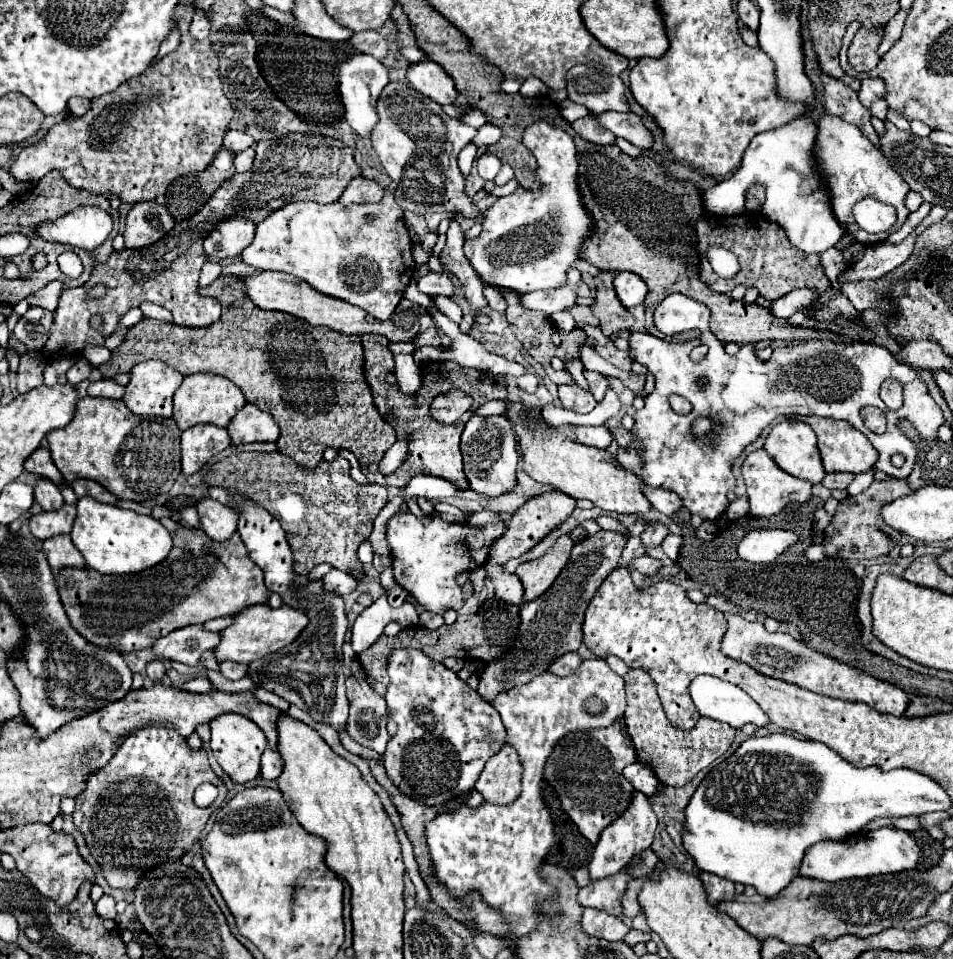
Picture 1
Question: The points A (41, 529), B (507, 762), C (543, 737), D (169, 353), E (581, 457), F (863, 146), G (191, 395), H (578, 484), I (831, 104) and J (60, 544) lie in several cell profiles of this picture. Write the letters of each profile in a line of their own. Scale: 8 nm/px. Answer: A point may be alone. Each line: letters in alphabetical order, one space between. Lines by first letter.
A
B
C
D
E H
F
G
I
J

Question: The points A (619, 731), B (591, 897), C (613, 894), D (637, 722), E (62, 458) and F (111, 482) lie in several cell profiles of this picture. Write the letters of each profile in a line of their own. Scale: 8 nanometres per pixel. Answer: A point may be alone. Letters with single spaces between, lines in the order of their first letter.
A
B C
D
E F

